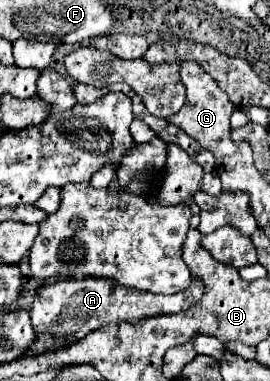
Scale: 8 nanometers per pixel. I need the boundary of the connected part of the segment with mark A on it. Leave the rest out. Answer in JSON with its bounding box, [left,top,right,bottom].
[25,280,203,354]

